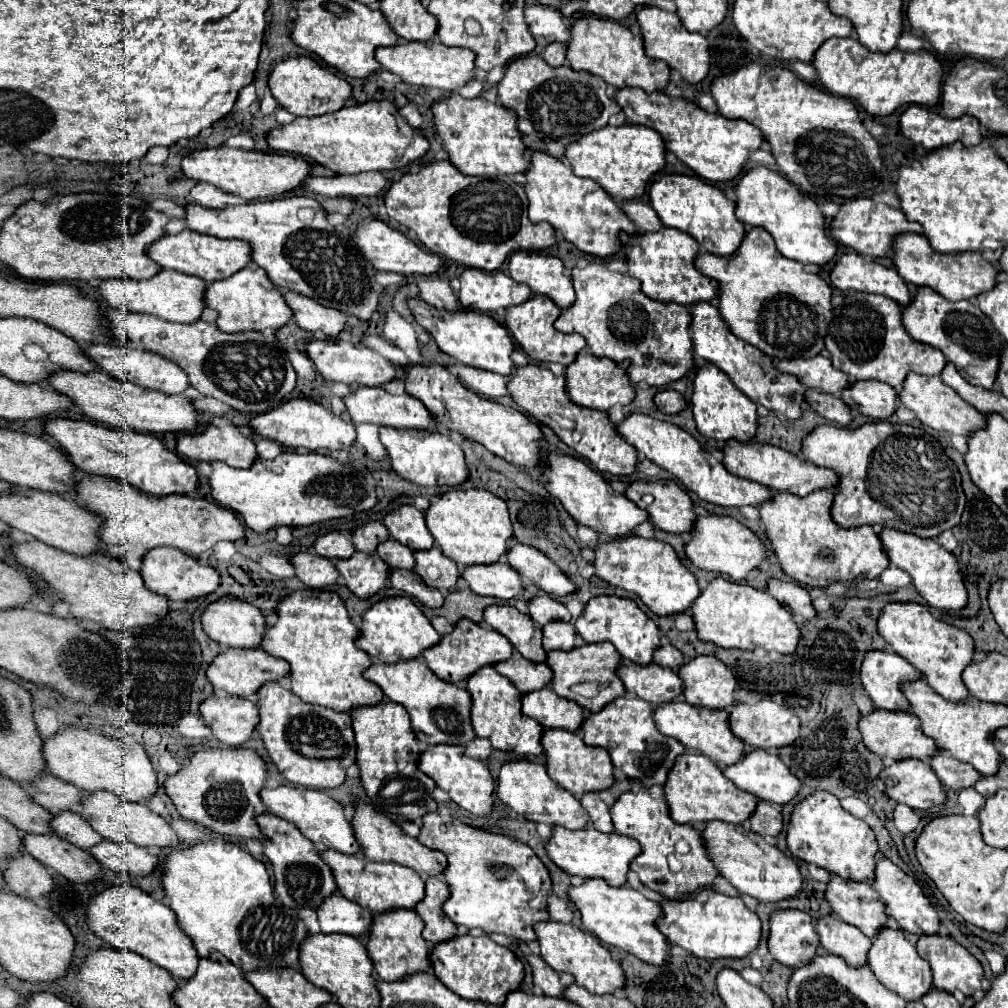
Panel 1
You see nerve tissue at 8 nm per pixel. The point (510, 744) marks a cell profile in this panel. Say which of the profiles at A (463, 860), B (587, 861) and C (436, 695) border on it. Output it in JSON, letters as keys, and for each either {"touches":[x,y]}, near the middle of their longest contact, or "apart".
{"A":"apart","B":"apart","C":{"touches":[470,709]}}

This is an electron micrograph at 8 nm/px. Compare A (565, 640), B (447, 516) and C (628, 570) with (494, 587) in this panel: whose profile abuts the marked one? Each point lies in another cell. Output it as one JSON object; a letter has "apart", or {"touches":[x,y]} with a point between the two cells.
{"A":"apart","B":{"touches":[483,565]},"C":"apart"}

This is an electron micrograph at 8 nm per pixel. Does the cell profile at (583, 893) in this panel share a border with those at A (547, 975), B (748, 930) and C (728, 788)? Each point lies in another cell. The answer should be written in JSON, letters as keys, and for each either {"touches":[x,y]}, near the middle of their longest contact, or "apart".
{"A":"apart","B":{"touches":[659,928]},"C":"apart"}

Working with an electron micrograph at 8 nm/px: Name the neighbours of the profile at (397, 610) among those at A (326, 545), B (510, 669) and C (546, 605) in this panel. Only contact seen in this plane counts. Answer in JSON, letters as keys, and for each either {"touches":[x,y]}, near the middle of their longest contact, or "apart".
{"A":"apart","B":"apart","C":"apart"}

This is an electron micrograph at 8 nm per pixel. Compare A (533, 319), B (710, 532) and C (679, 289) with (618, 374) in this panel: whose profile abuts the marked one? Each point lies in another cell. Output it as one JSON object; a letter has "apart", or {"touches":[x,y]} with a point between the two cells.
{"A":{"touches":[575,357]},"B":"apart","C":"apart"}

